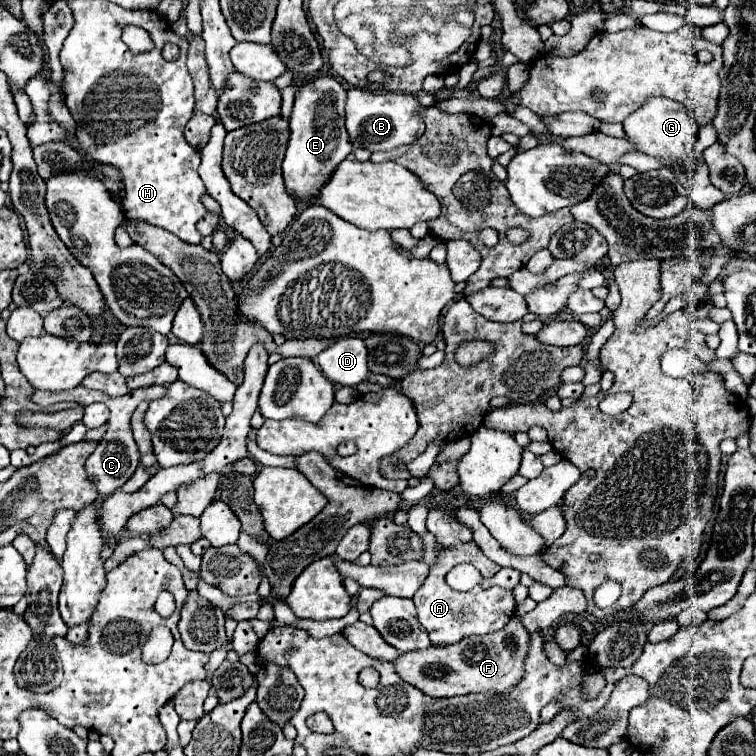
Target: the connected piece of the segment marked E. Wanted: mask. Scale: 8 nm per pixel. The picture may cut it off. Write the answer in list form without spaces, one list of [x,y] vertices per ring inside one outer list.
[[[316,77],[298,89],[290,115],[290,141],[282,165],[284,183],[290,195],[310,203],[336,165],[352,153],[352,143],[344,127],[344,107],[346,89],[334,77]]]

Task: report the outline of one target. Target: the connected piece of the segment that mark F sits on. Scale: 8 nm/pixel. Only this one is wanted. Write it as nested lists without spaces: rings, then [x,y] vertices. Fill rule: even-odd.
[[[514,615],[508,625],[496,633],[472,635],[464,641],[444,647],[428,647],[402,653],[394,665],[400,677],[430,697],[456,697],[468,693],[506,693],[524,677],[524,657],[528,653],[530,633]]]

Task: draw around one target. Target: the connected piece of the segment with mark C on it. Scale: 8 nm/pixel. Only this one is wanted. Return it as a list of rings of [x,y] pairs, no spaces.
[[[78,385],[76,389],[72,391],[64,391],[64,393],[58,393],[60,401],[74,401],[74,403],[80,403],[80,405],[90,405],[94,401],[102,401],[104,405],[108,405],[110,409],[110,427],[106,431],[106,435],[102,437],[102,441],[98,443],[98,447],[94,449],[94,453],[86,459],[86,473],[88,473],[88,479],[96,485],[98,489],[98,495],[106,497],[106,495],[112,495],[116,489],[120,489],[136,471],[138,467],[138,461],[140,461],[140,453],[138,453],[138,447],[132,439],[132,431],[130,431],[130,417],[134,413],[134,409],[142,403],[142,401],[154,401],[154,399],[160,399],[162,395],[166,393],[166,385],[150,385],[150,387],[140,387],[140,389],[134,389],[134,391],[128,391],[126,395],[122,397],[108,397],[100,391],[90,391],[82,385]]]

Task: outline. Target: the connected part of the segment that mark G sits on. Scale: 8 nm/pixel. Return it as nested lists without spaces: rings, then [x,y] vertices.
[[[650,97],[640,109],[624,119],[624,133],[632,143],[636,143],[636,149],[646,155],[662,157],[666,163],[684,161],[690,169],[696,165],[692,147],[698,139],[698,127],[692,121],[692,113],[688,113],[678,101],[672,101],[668,97]]]

